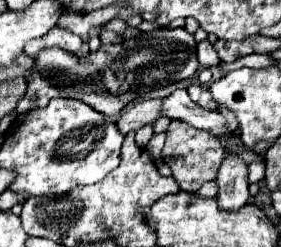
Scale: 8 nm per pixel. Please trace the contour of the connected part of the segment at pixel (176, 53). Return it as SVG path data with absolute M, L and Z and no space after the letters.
M160 28L154 32L142 32L136 38L124 40L122 44L102 44L98 52L90 52L86 58L72 56L58 48L48 48L38 54L36 68L28 78L28 92L18 102L16 112L34 110L36 106L46 106L52 98L66 96L86 102L106 116L116 116L140 94L192 78L198 66L196 40L184 28Z

